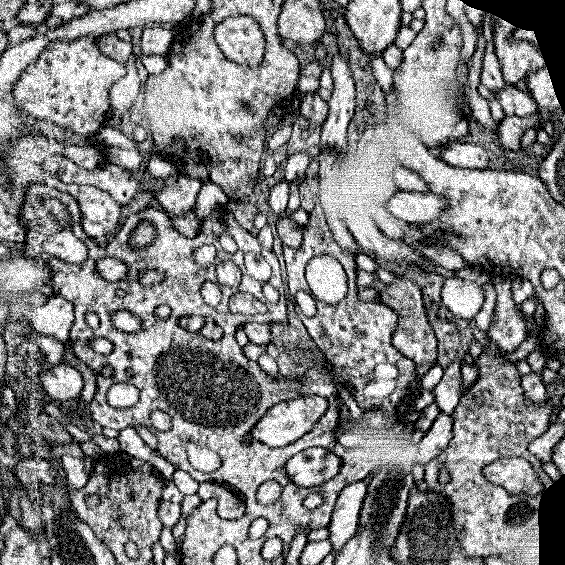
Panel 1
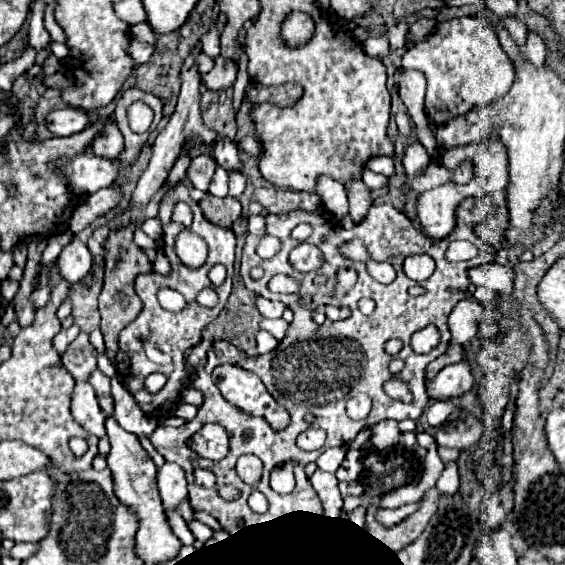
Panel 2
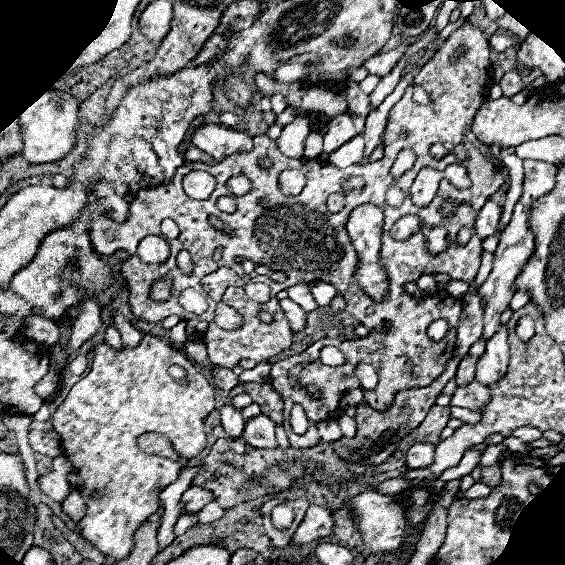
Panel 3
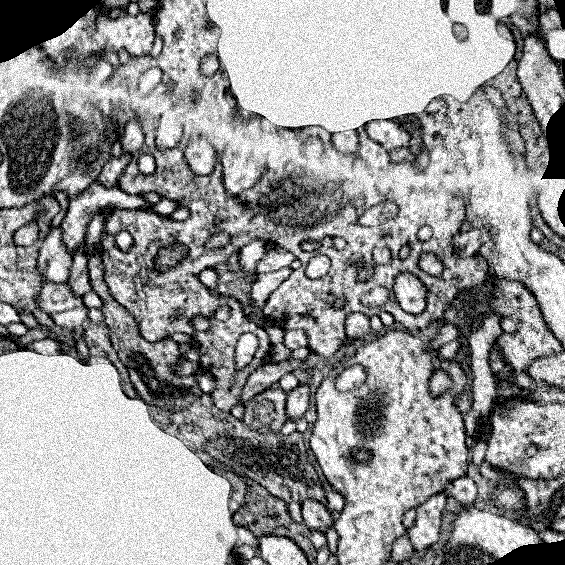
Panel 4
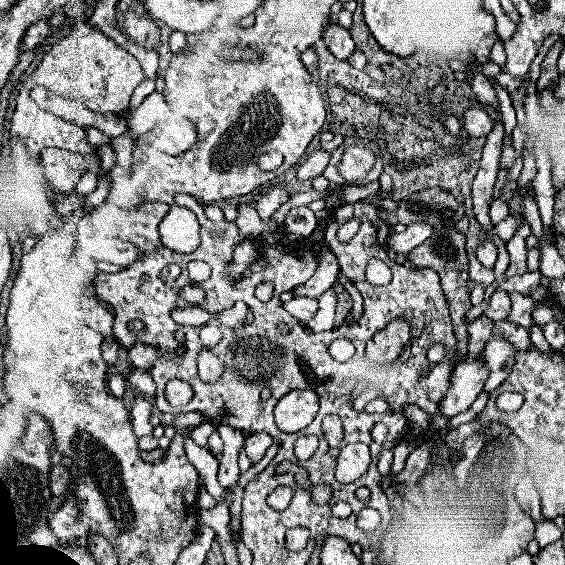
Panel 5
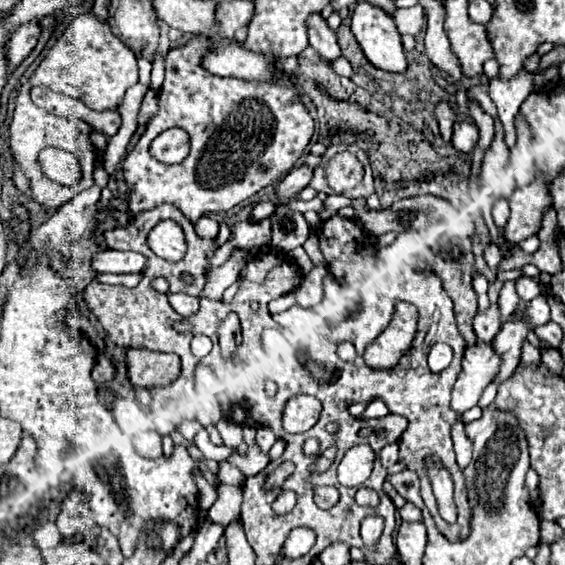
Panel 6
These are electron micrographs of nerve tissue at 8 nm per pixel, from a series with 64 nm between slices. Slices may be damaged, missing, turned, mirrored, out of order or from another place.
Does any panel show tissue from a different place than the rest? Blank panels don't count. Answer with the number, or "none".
none

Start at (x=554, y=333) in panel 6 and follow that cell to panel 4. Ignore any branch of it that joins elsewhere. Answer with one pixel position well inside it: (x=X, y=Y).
(x=4, y=314)

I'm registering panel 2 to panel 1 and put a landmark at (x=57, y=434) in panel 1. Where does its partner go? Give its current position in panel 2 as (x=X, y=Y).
(x=464, y=433)

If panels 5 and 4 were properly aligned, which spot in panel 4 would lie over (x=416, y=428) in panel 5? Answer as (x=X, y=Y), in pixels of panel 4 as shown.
(x=113, y=186)

